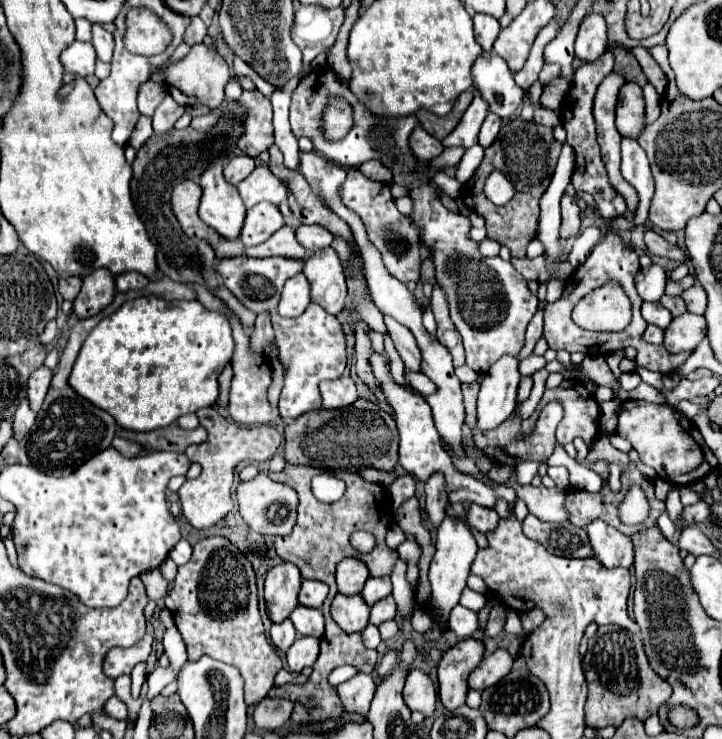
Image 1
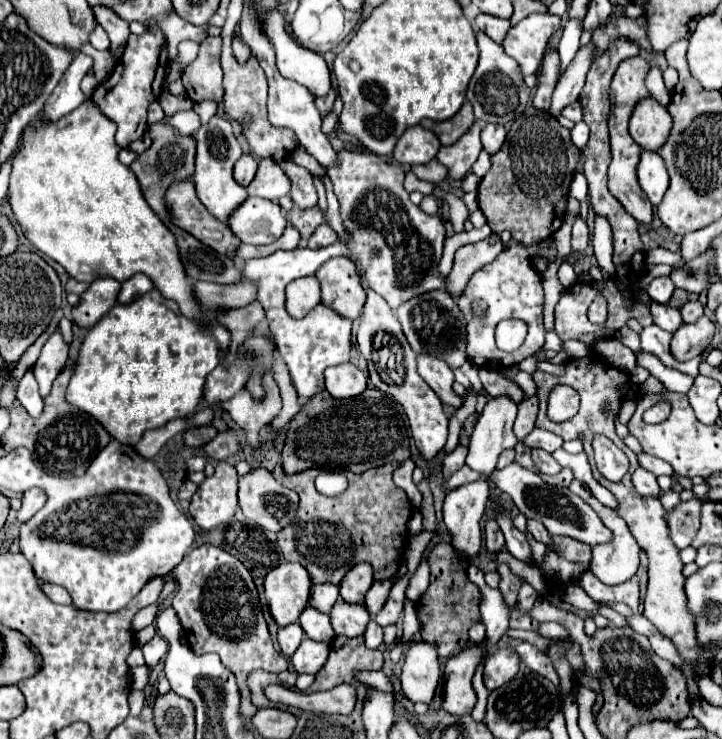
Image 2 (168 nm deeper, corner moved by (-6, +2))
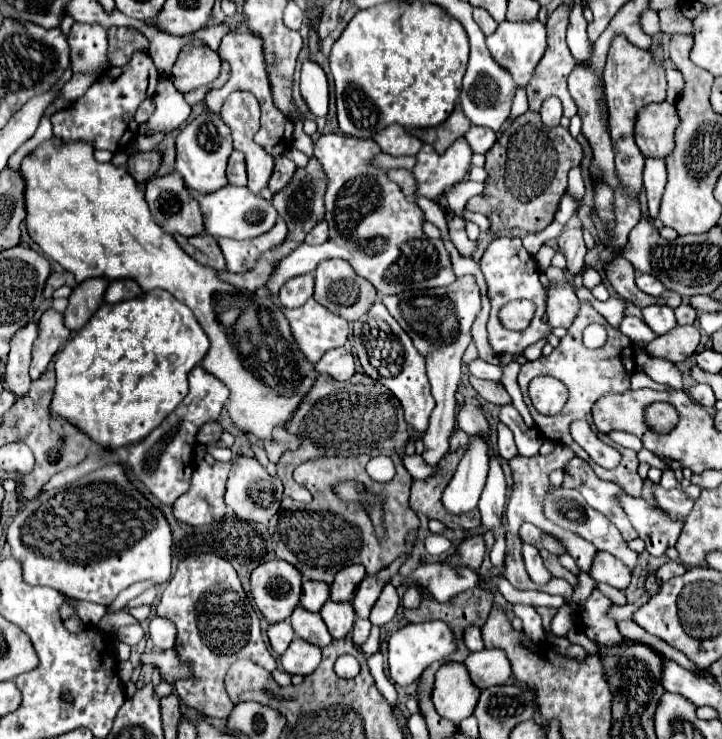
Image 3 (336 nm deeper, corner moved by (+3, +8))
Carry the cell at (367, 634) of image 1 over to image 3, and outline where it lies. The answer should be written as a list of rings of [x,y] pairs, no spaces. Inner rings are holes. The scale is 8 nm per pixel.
[[[361,618],[355,620],[353,632],[351,632],[353,640],[355,640],[355,646],[361,646],[369,638],[369,630],[371,630],[371,622],[369,620],[361,620]]]

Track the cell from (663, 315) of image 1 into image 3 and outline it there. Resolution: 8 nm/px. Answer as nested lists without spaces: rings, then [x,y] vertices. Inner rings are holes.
[[[653,304],[653,306],[645,306],[641,312],[643,312],[643,320],[647,322],[647,326],[659,336],[669,332],[669,330],[673,330],[677,326],[673,310],[667,308],[667,306]]]

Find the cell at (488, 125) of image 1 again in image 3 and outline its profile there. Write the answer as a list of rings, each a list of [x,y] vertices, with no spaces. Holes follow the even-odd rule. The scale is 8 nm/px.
[[[471,126],[465,134],[469,146],[473,152],[479,152],[479,154],[485,154],[497,140],[497,134],[491,130],[491,128],[485,128],[485,126]]]

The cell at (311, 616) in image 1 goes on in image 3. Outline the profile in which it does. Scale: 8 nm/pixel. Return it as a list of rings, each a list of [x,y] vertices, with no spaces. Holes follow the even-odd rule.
[[[297,606],[289,620],[291,620],[291,626],[295,630],[295,636],[299,636],[299,638],[303,638],[303,640],[307,640],[319,648],[327,646],[333,640],[327,632],[323,618],[315,612],[305,610],[303,606]]]

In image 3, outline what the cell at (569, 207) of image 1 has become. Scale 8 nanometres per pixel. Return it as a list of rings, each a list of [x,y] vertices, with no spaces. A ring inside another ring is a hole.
[[[581,228],[563,230],[563,234],[559,236],[559,252],[567,258],[567,272],[575,276],[581,270],[587,252]]]

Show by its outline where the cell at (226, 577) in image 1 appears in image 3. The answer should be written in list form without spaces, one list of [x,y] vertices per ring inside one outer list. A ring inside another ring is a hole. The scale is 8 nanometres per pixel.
[[[203,552],[183,558],[173,578],[163,588],[155,612],[177,626],[175,650],[183,662],[193,662],[195,678],[175,682],[181,702],[211,718],[227,718],[235,708],[223,684],[225,672],[235,660],[249,658],[267,670],[277,668],[275,658],[269,654],[261,638],[259,618],[247,600],[235,568],[217,554]]]

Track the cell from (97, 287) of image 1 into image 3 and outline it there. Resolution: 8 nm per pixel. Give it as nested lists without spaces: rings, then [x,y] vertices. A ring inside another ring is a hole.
[[[89,278],[81,284],[77,284],[69,296],[69,306],[65,310],[65,326],[73,332],[83,328],[87,320],[93,316],[93,312],[101,306],[103,294],[107,290],[109,282],[105,278]]]

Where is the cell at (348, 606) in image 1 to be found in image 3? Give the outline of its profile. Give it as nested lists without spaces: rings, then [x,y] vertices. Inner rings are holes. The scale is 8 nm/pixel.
[[[327,600],[321,608],[321,618],[329,628],[329,634],[333,638],[343,638],[351,632],[355,622],[355,610],[349,602],[333,602]]]

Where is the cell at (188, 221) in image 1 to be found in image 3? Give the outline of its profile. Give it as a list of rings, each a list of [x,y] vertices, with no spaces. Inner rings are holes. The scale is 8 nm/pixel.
[[[171,172],[167,176],[157,176],[147,182],[145,200],[149,204],[153,220],[167,232],[167,234],[183,234],[183,236],[199,236],[205,230],[203,216],[199,210],[199,202],[187,190],[179,172]]]

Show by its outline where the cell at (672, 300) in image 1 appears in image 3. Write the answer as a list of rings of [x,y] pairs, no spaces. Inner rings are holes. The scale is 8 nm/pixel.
[[[683,302],[679,308],[675,308],[675,318],[677,318],[677,324],[693,324],[697,318],[697,312],[689,302]]]

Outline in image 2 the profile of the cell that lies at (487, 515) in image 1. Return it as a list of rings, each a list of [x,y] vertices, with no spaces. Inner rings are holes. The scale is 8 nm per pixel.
[[[490,520],[486,522],[484,546],[486,546],[486,552],[492,552],[492,554],[496,554],[504,548],[504,534],[496,522],[490,522]]]

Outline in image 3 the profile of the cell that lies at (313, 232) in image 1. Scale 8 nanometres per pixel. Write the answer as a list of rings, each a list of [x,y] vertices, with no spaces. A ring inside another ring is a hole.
[[[323,220],[323,222],[319,222],[319,224],[307,234],[305,242],[307,242],[307,244],[323,244],[325,240],[327,240],[327,222]]]

